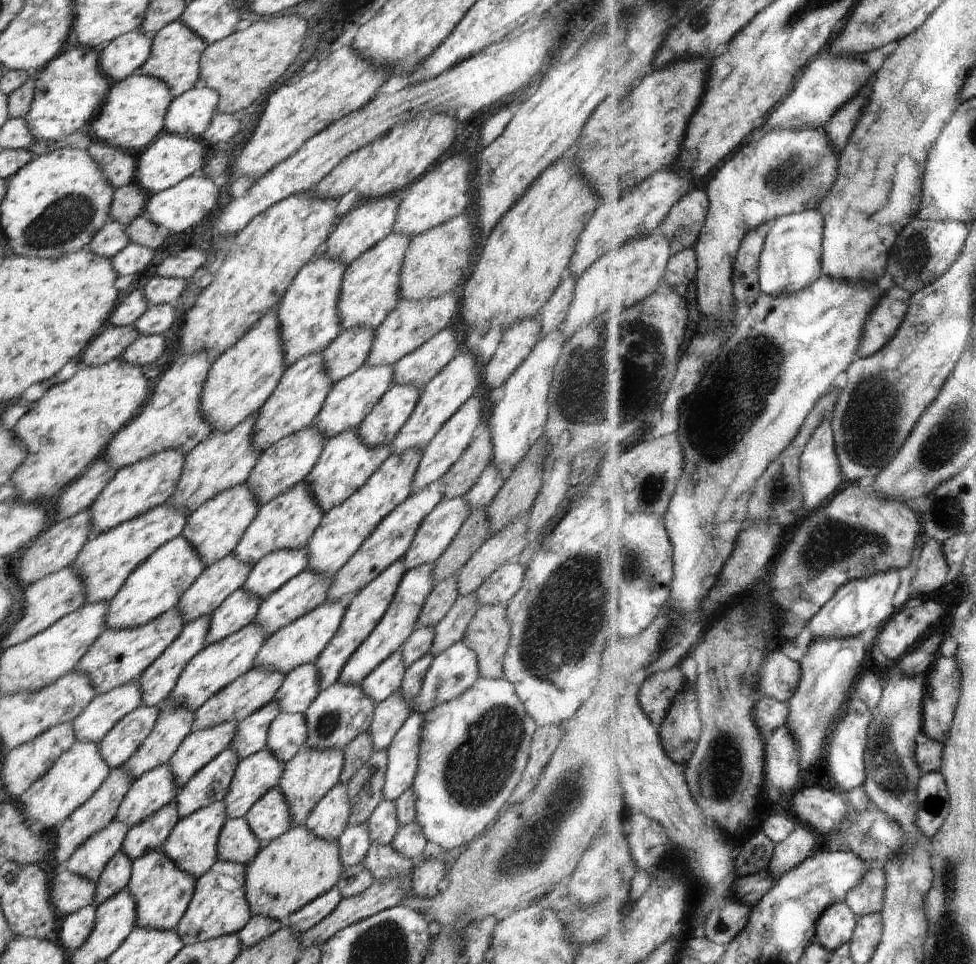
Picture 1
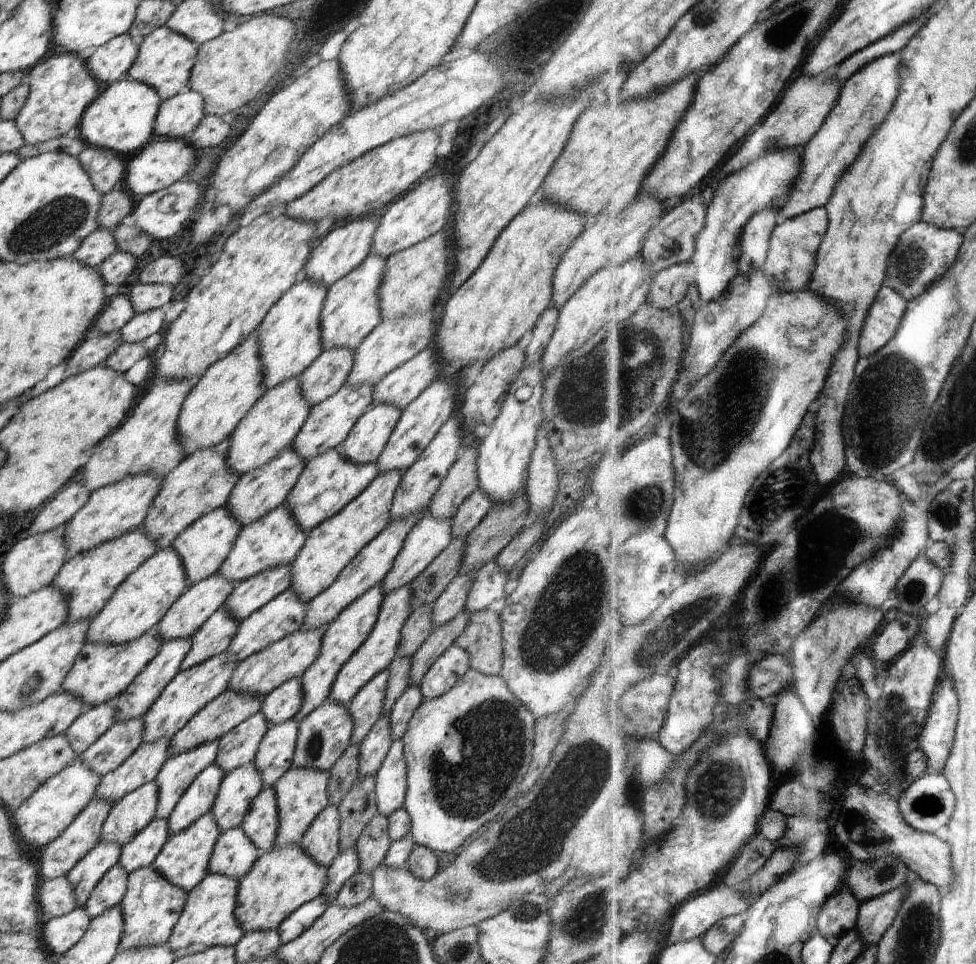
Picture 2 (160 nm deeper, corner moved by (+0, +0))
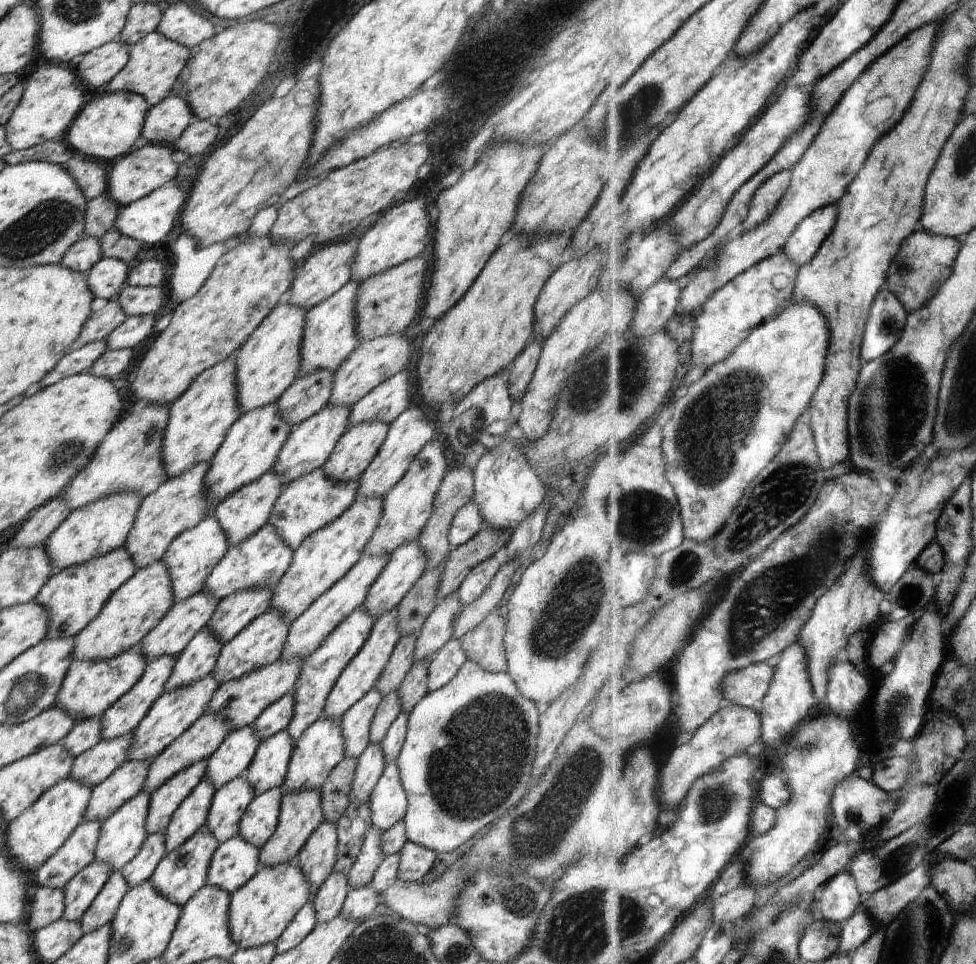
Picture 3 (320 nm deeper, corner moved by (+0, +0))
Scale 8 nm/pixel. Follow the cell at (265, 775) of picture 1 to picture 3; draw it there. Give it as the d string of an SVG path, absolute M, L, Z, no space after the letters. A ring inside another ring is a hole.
M243 775L215 790L205 823L219 844L239 835L242 815L255 795Z

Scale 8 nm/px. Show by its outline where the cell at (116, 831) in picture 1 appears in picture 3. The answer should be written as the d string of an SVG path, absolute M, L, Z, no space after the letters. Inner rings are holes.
M94 860L70 880L63 890L65 896L64 920L79 922L102 887L108 882L111 872L112 868L109 864Z

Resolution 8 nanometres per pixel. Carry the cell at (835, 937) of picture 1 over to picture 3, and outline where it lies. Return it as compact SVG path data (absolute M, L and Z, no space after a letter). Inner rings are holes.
M841 872L816 891L811 910L816 921L830 921L840 928L858 912L863 900L857 878Z

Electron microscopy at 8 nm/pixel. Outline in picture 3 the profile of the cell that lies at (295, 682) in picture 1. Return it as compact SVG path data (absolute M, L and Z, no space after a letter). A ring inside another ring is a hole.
M290 692L268 706L252 726L256 736L262 741L283 731L292 720L294 705L294 695Z

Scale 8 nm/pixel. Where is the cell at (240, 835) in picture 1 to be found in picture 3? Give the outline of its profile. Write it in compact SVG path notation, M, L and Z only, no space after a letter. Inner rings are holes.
M238 835L220 843L214 851L207 870L207 884L231 895L258 874L261 868L259 848Z

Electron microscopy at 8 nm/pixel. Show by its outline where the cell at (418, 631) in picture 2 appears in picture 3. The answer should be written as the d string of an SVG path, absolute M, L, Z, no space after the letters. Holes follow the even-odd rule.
M418 634L406 635L398 639L388 664L376 681L376 690L385 697L397 691L415 662L415 644Z

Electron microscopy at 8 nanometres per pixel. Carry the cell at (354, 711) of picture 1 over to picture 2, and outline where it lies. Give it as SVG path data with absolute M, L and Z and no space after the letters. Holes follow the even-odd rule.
M328 701L322 703L322 706L313 710L299 722L293 766L328 771L338 758L344 754L344 750L351 745L352 729L353 722L347 706Z

